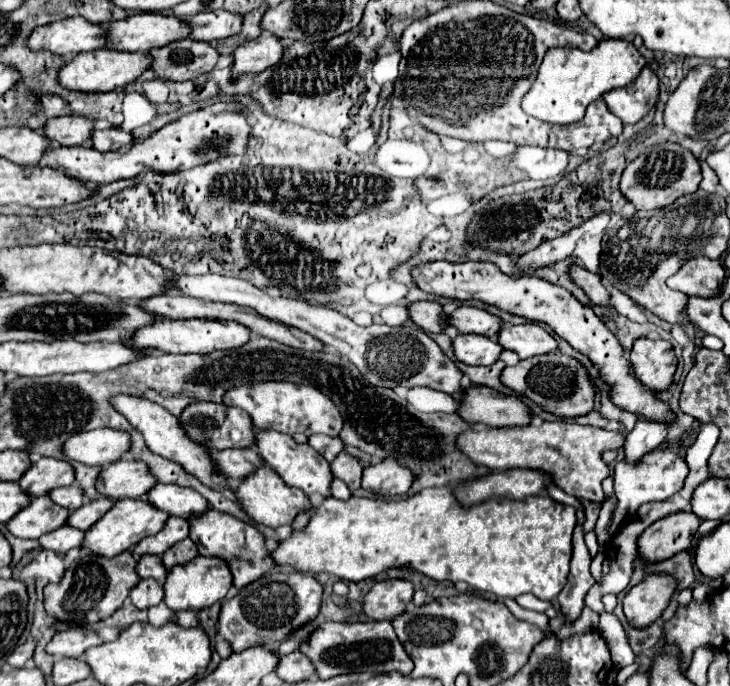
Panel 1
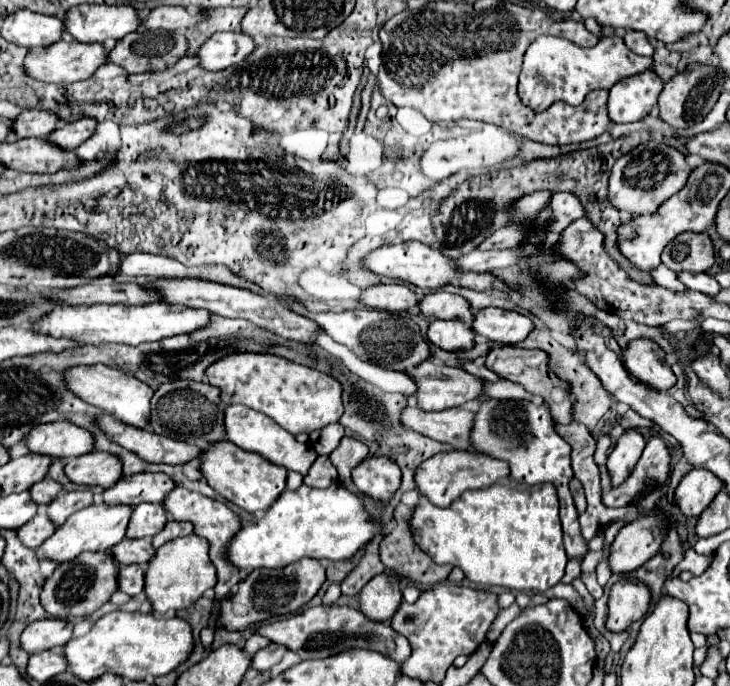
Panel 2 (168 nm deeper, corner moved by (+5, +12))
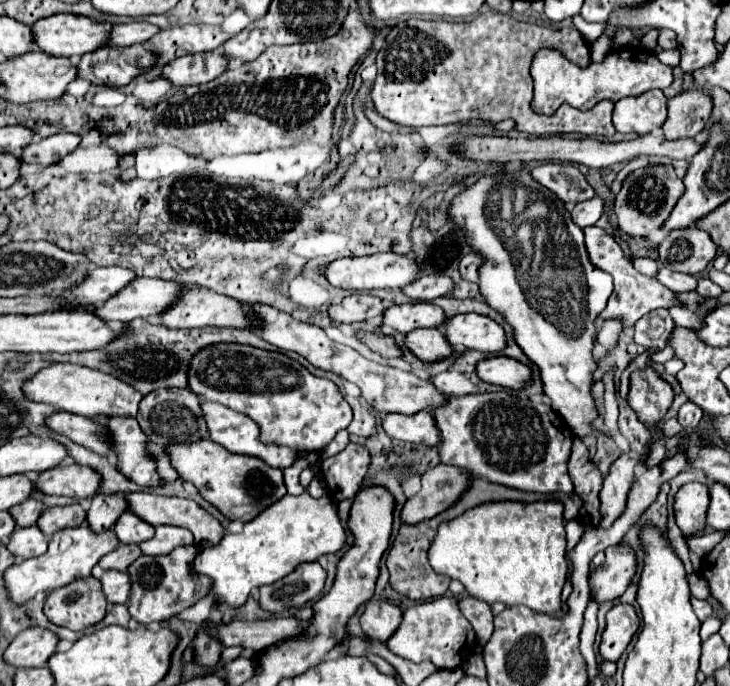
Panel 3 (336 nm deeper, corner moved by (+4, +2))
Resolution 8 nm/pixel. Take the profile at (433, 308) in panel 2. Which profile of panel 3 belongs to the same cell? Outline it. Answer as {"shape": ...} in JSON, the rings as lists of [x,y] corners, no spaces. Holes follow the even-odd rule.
{"shape":[[[416,302],[416,304],[400,304],[390,306],[382,314],[382,326],[388,326],[396,332],[410,332],[416,328],[422,328],[422,324],[434,328],[444,324],[446,316],[440,306],[430,302]]]}

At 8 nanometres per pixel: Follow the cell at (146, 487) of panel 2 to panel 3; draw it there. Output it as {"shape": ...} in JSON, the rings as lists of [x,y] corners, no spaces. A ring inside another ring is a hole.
{"shape":[[[98,494],[90,502],[90,530],[94,534],[106,532],[114,526],[116,518],[124,512],[124,502],[120,502],[120,494]]]}

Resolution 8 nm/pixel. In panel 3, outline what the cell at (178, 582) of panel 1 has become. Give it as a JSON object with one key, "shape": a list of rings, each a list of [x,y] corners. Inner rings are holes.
{"shape":[[[178,546],[166,556],[146,556],[142,554],[128,566],[128,576],[130,576],[130,602],[128,602],[128,612],[134,620],[140,624],[150,624],[150,622],[162,622],[184,608],[196,604],[204,594],[208,594],[208,578],[196,578],[192,574],[192,558],[196,558],[198,548],[196,546]]]}

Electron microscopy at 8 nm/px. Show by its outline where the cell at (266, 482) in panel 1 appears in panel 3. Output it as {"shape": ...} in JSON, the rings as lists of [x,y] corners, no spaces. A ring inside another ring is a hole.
{"shape":[[[196,440],[190,444],[168,444],[164,452],[170,464],[180,474],[182,480],[192,482],[200,496],[218,508],[228,520],[248,522],[256,518],[262,510],[286,496],[286,486],[280,468],[268,466],[262,458],[252,458],[246,454],[232,454],[220,444],[210,440]]]}

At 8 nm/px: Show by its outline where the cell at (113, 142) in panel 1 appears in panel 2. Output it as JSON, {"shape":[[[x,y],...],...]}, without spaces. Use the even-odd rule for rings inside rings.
{"shape":[[[81,118],[77,122],[69,122],[59,126],[49,138],[51,142],[55,142],[57,146],[65,148],[65,150],[73,150],[77,146],[81,146],[83,142],[87,142],[97,128],[97,120],[95,118]]]}

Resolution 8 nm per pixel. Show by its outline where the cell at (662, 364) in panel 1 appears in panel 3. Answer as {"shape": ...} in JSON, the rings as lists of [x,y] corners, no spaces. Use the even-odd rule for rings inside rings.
{"shape":[[[648,366],[646,370],[636,370],[630,376],[630,392],[626,400],[638,420],[650,428],[656,426],[668,412],[674,400],[674,390]]]}

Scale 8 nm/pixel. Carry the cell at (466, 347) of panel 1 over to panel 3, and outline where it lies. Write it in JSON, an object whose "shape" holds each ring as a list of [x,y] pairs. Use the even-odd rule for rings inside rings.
{"shape":[[[418,328],[408,332],[404,346],[422,362],[438,362],[452,354],[452,348],[444,342],[444,334],[436,328]]]}

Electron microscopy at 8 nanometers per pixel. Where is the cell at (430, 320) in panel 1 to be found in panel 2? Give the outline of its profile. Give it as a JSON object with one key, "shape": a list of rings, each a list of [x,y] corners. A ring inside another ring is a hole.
{"shape":[[[379,284],[363,290],[361,304],[387,312],[405,312],[419,306],[419,296],[403,284]]]}

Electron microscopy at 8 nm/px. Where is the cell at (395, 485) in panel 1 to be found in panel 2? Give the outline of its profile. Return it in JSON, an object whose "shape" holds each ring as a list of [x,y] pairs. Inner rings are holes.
{"shape":[[[367,456],[353,470],[353,484],[359,492],[375,498],[375,502],[389,502],[401,484],[401,470],[389,456]]]}

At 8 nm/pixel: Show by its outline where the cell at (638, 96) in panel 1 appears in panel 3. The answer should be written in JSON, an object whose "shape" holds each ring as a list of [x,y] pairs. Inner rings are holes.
{"shape":[[[648,90],[640,98],[624,98],[614,106],[614,126],[618,132],[650,134],[666,120],[666,96],[662,90]]]}

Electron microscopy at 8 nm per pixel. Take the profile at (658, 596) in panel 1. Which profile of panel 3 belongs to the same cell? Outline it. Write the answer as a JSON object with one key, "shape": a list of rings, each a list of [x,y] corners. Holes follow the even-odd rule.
{"shape":[[[616,604],[606,616],[606,630],[600,642],[600,656],[618,662],[640,626],[640,618],[630,604]]]}

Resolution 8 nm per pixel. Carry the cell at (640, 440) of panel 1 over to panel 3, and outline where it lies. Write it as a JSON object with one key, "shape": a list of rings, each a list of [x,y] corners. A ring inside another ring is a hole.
{"shape":[[[622,454],[618,460],[614,460],[610,474],[604,478],[604,486],[600,492],[600,526],[598,528],[610,528],[614,520],[624,512],[626,498],[634,480],[634,460],[630,460],[626,454]]]}

